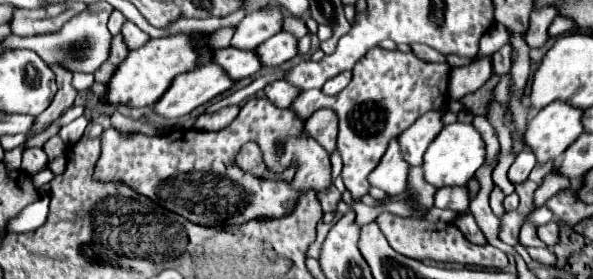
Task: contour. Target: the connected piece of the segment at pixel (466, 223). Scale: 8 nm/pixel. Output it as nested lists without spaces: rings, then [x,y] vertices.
[[[466,211],[464,215],[460,215],[460,219],[454,223],[472,243],[478,243],[478,245],[486,245],[488,243],[488,239],[480,233],[480,227],[474,223],[474,217],[472,217],[472,213],[470,211]]]

